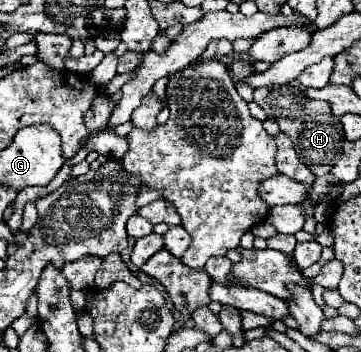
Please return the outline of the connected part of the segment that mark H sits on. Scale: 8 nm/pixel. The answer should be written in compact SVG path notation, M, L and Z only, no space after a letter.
M284 84L284 86L266 86L254 90L254 102L262 106L270 120L274 120L284 134L288 134L294 142L294 148L300 156L300 160L316 174L326 176L330 168L338 162L340 150L344 144L344 130L340 124L340 118L336 118L324 100L312 100L296 86Z

